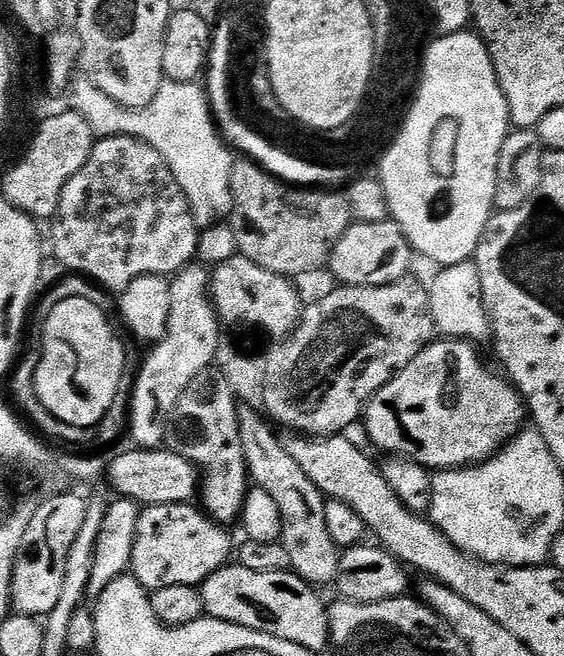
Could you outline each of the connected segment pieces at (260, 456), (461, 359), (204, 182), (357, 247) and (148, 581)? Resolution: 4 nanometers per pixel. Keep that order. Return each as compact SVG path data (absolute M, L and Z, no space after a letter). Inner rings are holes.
M241 407L236 414L240 423L242 454L251 483L270 494L281 511L280 540L289 562L292 563L289 564L291 571L313 586L331 585L336 579L340 552L334 538L330 538L330 530L326 530L326 497L302 472L298 463L294 462L285 448L285 441L281 438L279 440L272 430L273 425L257 412L252 408Z
M436 338L425 343L424 347L403 365L402 371L406 374L404 379L404 449L400 451L401 457L416 461L429 470L451 470L453 468L466 468L475 466L490 456L496 455L500 449L521 431L523 420L526 420L526 405L520 399L519 392L503 375L495 376L490 369L484 365L484 360L475 352L473 345L463 338Z
M86 78L73 85L71 107L91 126L93 135L136 136L153 146L170 166L178 186L182 187L197 228L205 230L223 221L232 207L229 182L232 177L233 153L219 136L203 89L195 83L178 83L165 79L158 93L142 109L121 108Z
M395 221L354 222L332 249L328 267L341 285L376 287L403 279L409 273L407 270L412 264L412 256L414 257L414 249Z
M191 503L149 504L139 513L130 563L131 575L141 588L200 586L219 568L229 563L232 540L225 529Z

